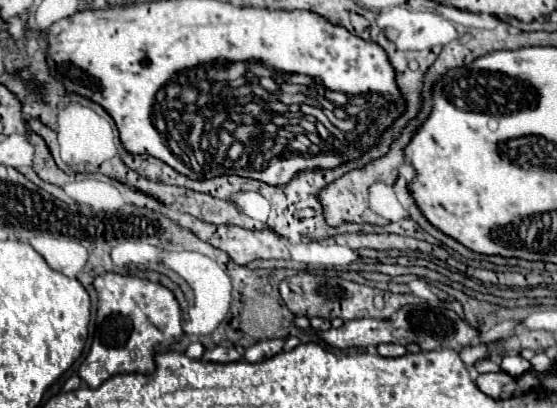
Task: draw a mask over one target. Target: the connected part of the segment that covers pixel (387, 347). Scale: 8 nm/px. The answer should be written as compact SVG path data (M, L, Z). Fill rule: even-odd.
M383 343L379 345L379 355L381 357L401 357L405 355L405 347L403 345L395 345L395 343Z

